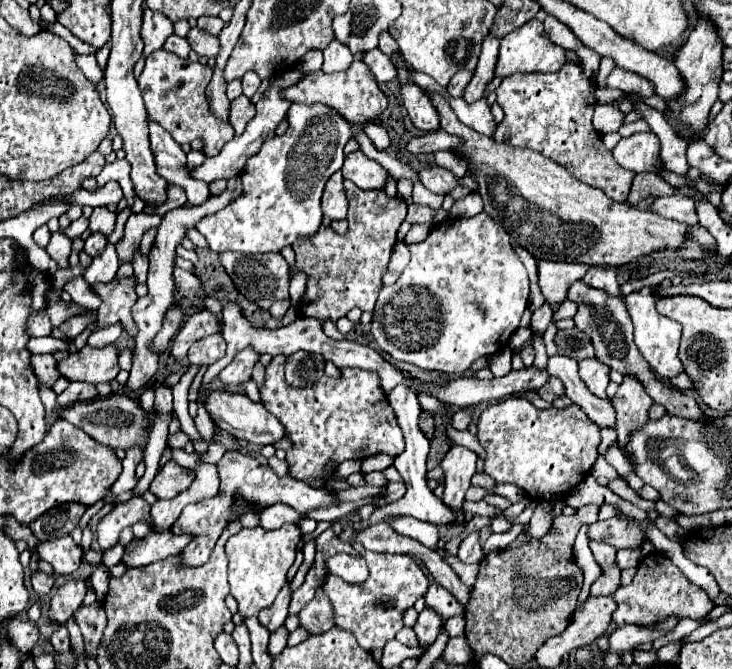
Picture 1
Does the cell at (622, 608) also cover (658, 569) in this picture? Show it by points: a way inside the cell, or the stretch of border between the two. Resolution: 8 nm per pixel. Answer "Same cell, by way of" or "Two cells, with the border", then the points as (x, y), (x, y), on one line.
Same cell, by way of (631, 615), (645, 579)

